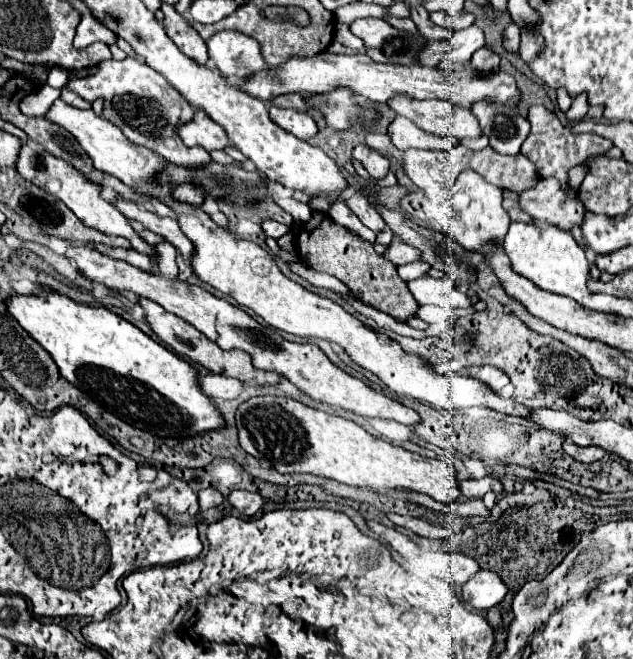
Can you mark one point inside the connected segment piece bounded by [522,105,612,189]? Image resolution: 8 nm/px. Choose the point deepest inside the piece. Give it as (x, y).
(551, 147)

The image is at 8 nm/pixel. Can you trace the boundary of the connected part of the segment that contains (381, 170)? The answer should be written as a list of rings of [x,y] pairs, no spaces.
[[[356,145],[356,149],[352,149],[352,157],[358,159],[366,167],[366,171],[370,173],[370,177],[374,181],[386,177],[390,161],[382,153],[376,153],[374,149],[370,149],[366,145]]]

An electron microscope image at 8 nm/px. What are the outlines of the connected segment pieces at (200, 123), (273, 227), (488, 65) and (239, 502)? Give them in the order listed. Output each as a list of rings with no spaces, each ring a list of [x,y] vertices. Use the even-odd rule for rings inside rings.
[[[196,111],[192,123],[182,125],[180,137],[188,147],[200,145],[206,151],[232,147],[226,131],[218,123],[214,123],[210,117],[206,117],[206,113],[202,113],[202,111]]]
[[[264,221],[264,223],[262,223],[262,229],[264,229],[264,233],[266,233],[268,237],[272,237],[272,239],[280,239],[282,235],[290,233],[290,227],[286,227],[286,225],[282,225],[282,223],[276,223],[276,221]]]
[[[484,45],[484,47],[480,47],[480,49],[474,53],[470,65],[472,65],[474,69],[478,69],[478,71],[490,73],[490,71],[498,69],[498,63],[500,63],[500,57],[498,57],[492,49],[488,49],[488,47]]]
[[[236,489],[228,495],[228,501],[246,517],[252,517],[254,513],[258,513],[264,505],[264,499],[258,493],[250,493],[250,491],[242,491]]]

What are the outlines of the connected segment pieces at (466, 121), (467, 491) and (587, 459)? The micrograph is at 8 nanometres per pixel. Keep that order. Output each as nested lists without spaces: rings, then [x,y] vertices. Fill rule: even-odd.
[[[394,97],[388,105],[414,121],[420,129],[440,137],[480,137],[482,129],[472,111],[462,109],[450,101],[410,101],[410,97]]]
[[[484,477],[478,481],[470,479],[470,481],[462,481],[460,489],[462,489],[462,495],[468,499],[482,499],[488,491],[492,491],[494,483],[496,483],[496,479],[492,479],[492,477]]]
[[[564,441],[564,451],[572,459],[582,461],[582,463],[594,463],[594,461],[600,461],[606,455],[606,451],[600,449],[600,447],[580,447],[580,445],[572,443],[572,441]]]

